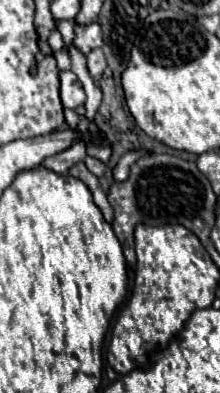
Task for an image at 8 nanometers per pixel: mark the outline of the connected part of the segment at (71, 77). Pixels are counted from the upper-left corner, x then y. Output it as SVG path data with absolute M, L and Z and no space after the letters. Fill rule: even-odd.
M63 70L59 72L59 80L61 80L61 102L65 108L77 108L85 102L85 92L81 82L77 80L77 76L71 70Z

